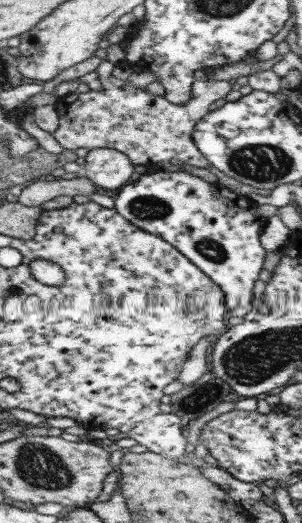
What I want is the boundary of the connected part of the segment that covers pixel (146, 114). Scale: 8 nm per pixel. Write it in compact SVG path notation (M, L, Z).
M103 61L97 67L97 73L103 91L90 90L86 93L72 92L67 96L58 98L55 103L57 112L60 114L60 127L53 133L54 138L64 150L77 150L85 148L95 150L97 148L113 148L119 152L127 153L133 164L149 164L149 162L167 162L167 160L181 160L191 166L206 168L209 161L199 152L199 147L194 141L194 130L201 120L209 114L209 105L215 100L224 98L227 92L231 92L229 81L197 79L192 90L191 100L187 104L175 104L167 100L166 95L155 96L145 91L145 88L137 88L129 85L125 79L120 80L111 77L113 62Z

